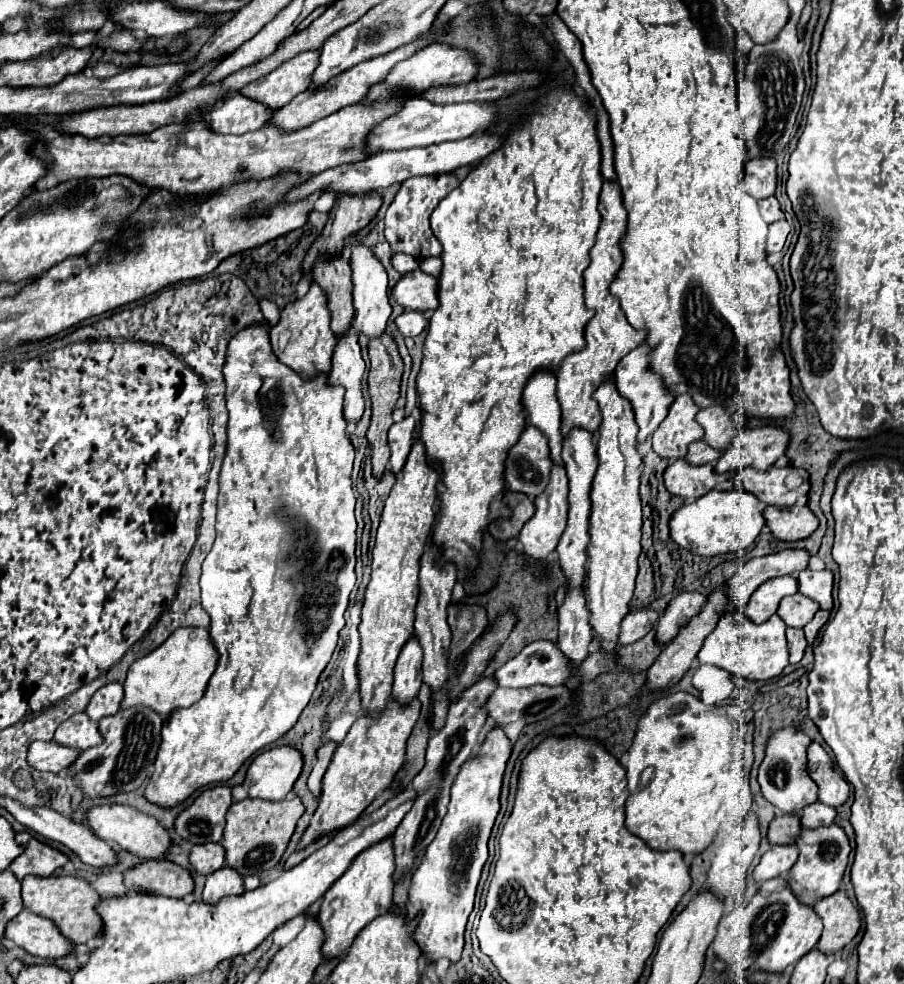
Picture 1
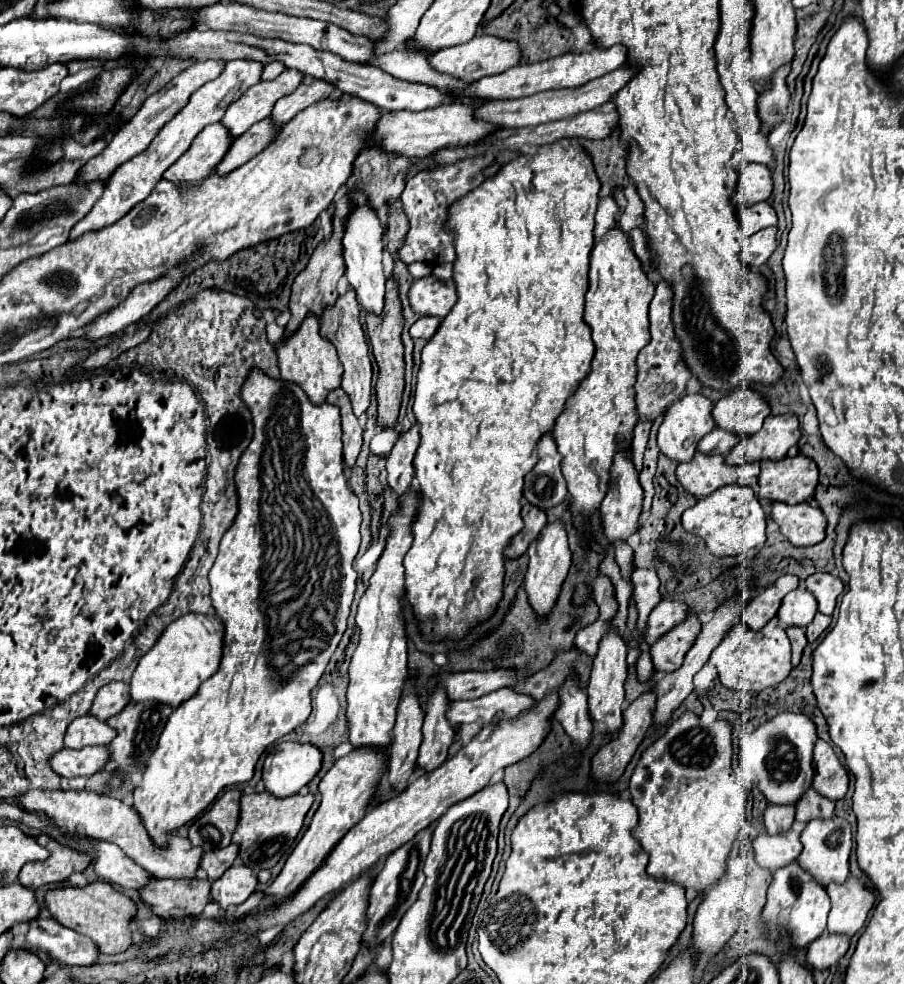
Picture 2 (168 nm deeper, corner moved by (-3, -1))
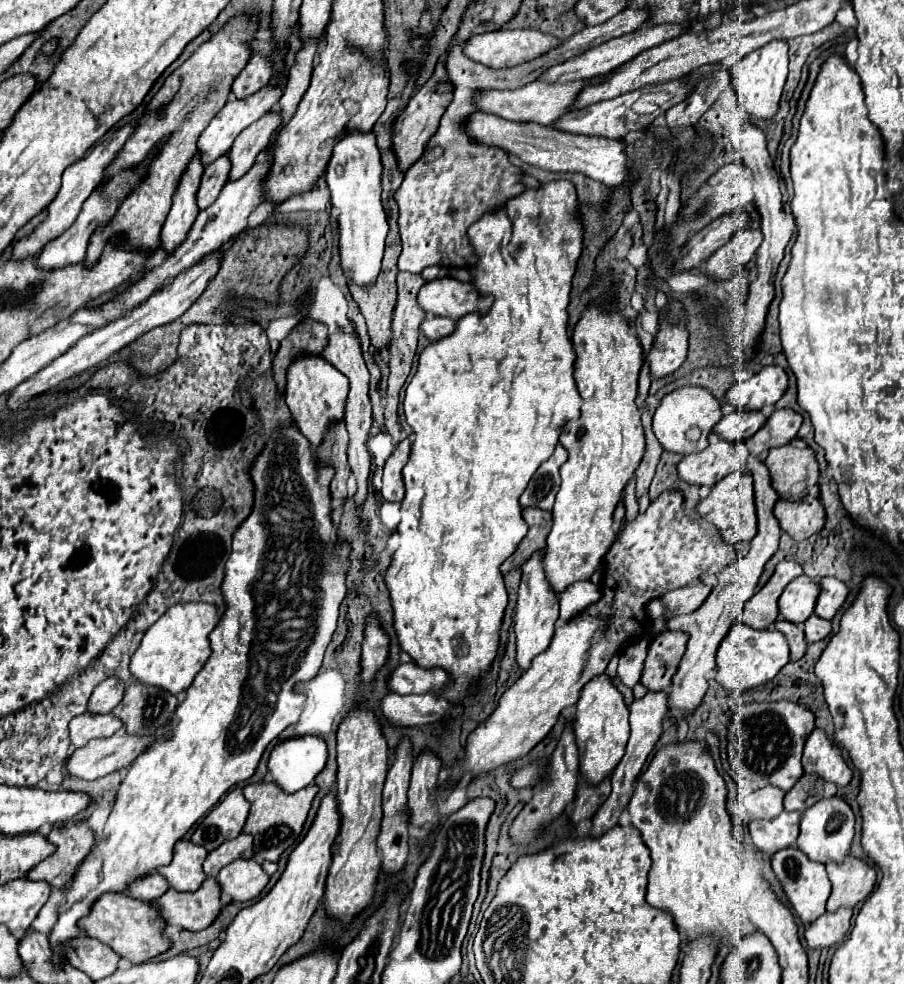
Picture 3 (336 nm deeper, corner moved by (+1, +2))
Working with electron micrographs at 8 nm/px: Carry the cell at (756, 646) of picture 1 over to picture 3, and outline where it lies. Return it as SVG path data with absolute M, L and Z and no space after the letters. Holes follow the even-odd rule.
M735 622L717 648L717 676L715 680L727 690L751 690L773 680L779 670L789 662L787 638L773 626L765 630L753 630L743 622Z

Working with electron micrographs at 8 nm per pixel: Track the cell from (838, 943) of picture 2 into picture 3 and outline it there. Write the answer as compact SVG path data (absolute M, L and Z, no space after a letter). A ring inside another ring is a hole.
M841 910L841 912L825 912L821 918L817 918L807 930L805 930L805 940L811 950L821 950L829 948L833 944L841 944L845 934L851 928L851 910Z

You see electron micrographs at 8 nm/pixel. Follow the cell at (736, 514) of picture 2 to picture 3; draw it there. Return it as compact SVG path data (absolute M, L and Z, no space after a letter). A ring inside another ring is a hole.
M729 474L719 480L717 486L713 486L711 494L695 506L695 512L705 522L713 524L727 544L737 546L739 542L749 542L757 534L757 510L753 500L751 474Z

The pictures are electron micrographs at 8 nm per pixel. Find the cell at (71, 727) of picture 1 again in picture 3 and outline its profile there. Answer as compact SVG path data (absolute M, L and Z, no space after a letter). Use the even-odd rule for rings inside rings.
M85 712L81 716L75 716L69 724L69 738L75 748L85 746L91 738L107 738L113 736L121 728L121 720L117 720L113 714L91 714Z

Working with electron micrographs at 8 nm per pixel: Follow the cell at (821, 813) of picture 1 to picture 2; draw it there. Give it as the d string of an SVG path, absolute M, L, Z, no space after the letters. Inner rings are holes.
M813 787L809 791L805 791L801 795L801 799L797 801L797 821L811 821L811 819L829 819L833 815L835 809L835 801L821 797L819 791L813 791Z

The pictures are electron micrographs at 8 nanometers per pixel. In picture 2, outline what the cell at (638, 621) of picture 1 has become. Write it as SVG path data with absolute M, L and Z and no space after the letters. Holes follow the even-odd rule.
M663 599L655 605L655 609L649 615L647 625L647 643L653 645L661 635L671 631L689 615L689 605L675 599Z

